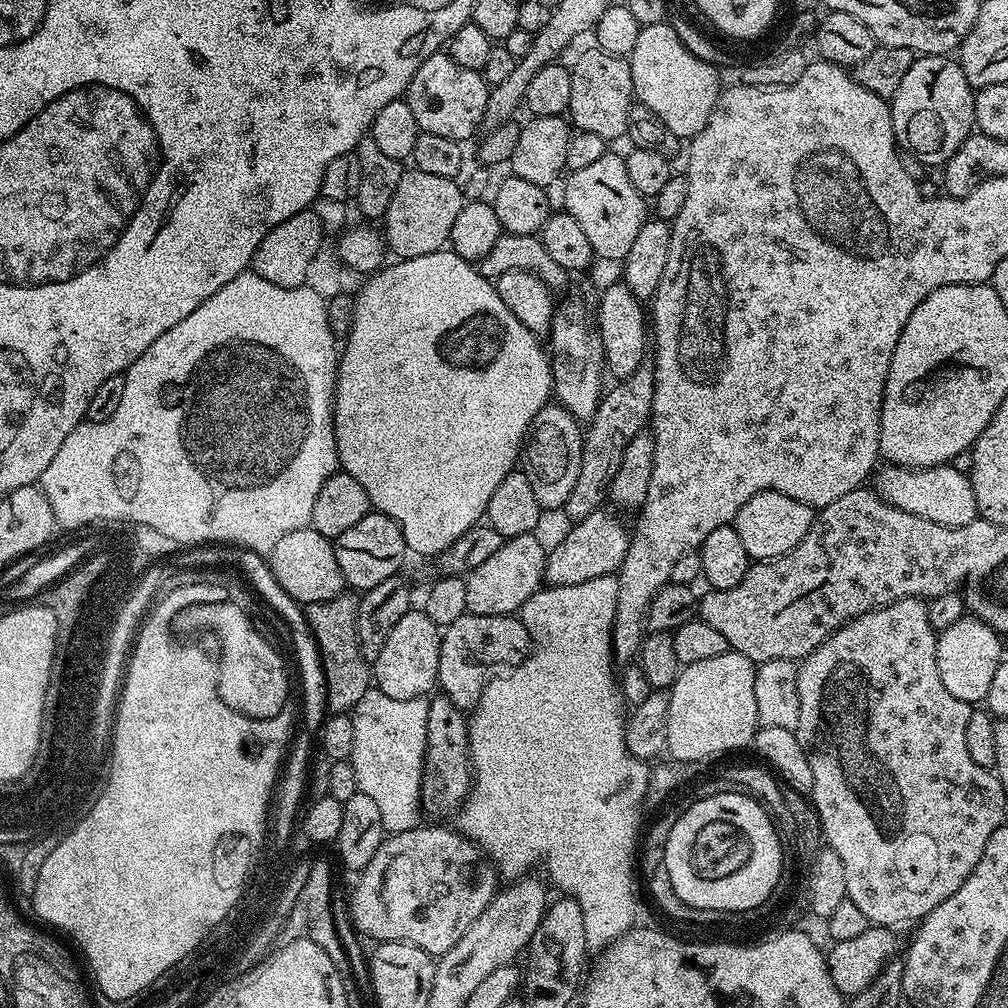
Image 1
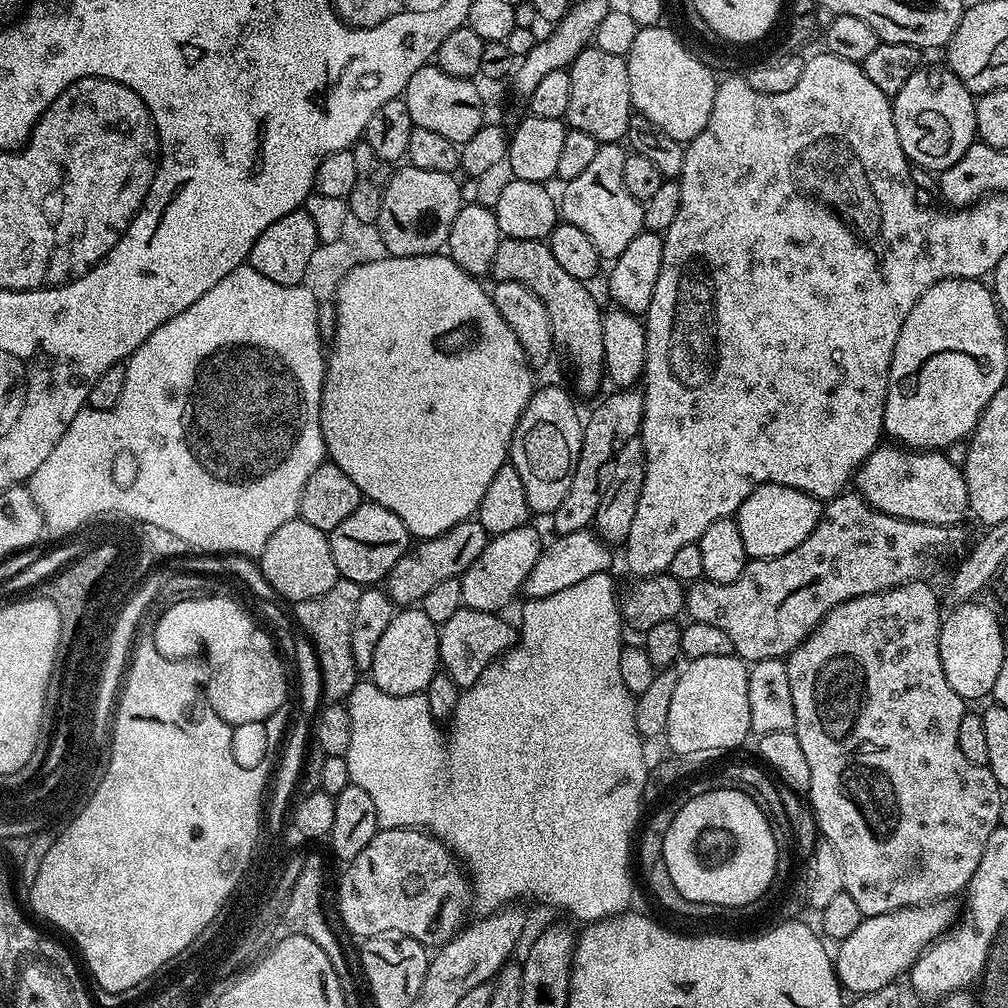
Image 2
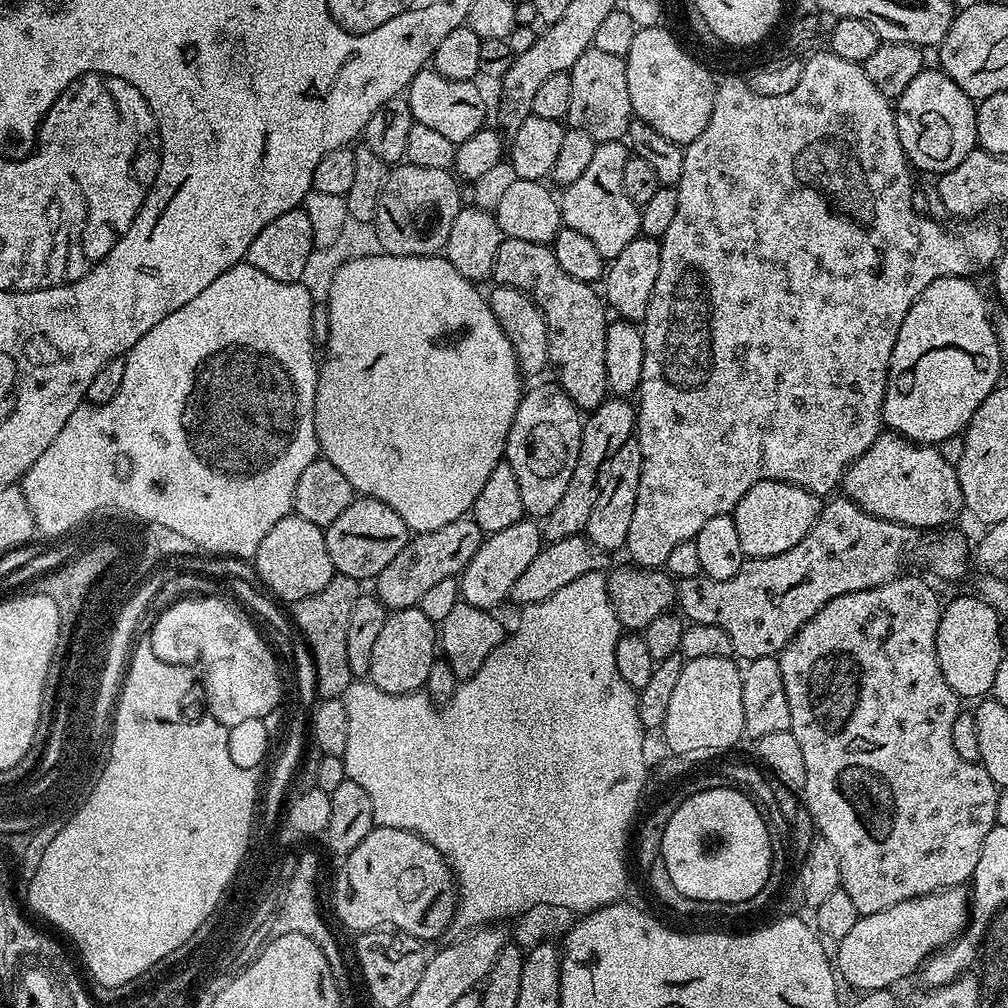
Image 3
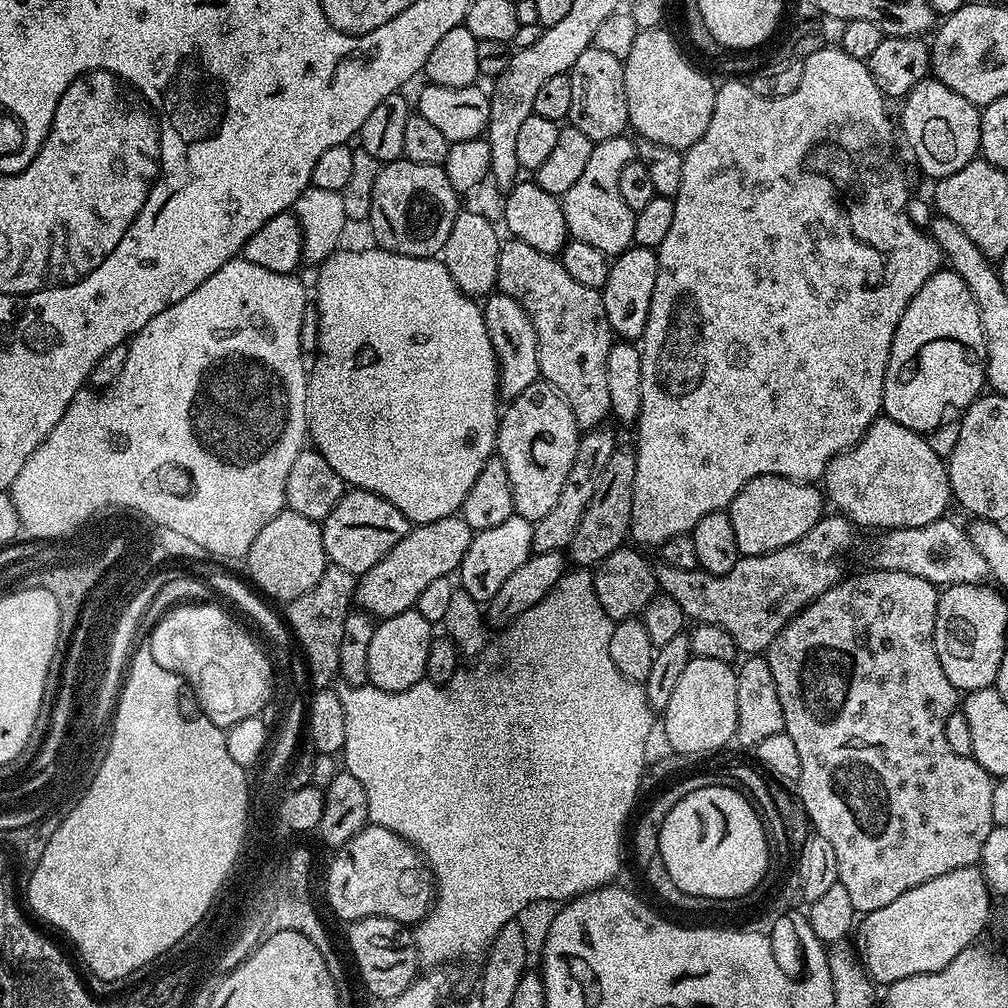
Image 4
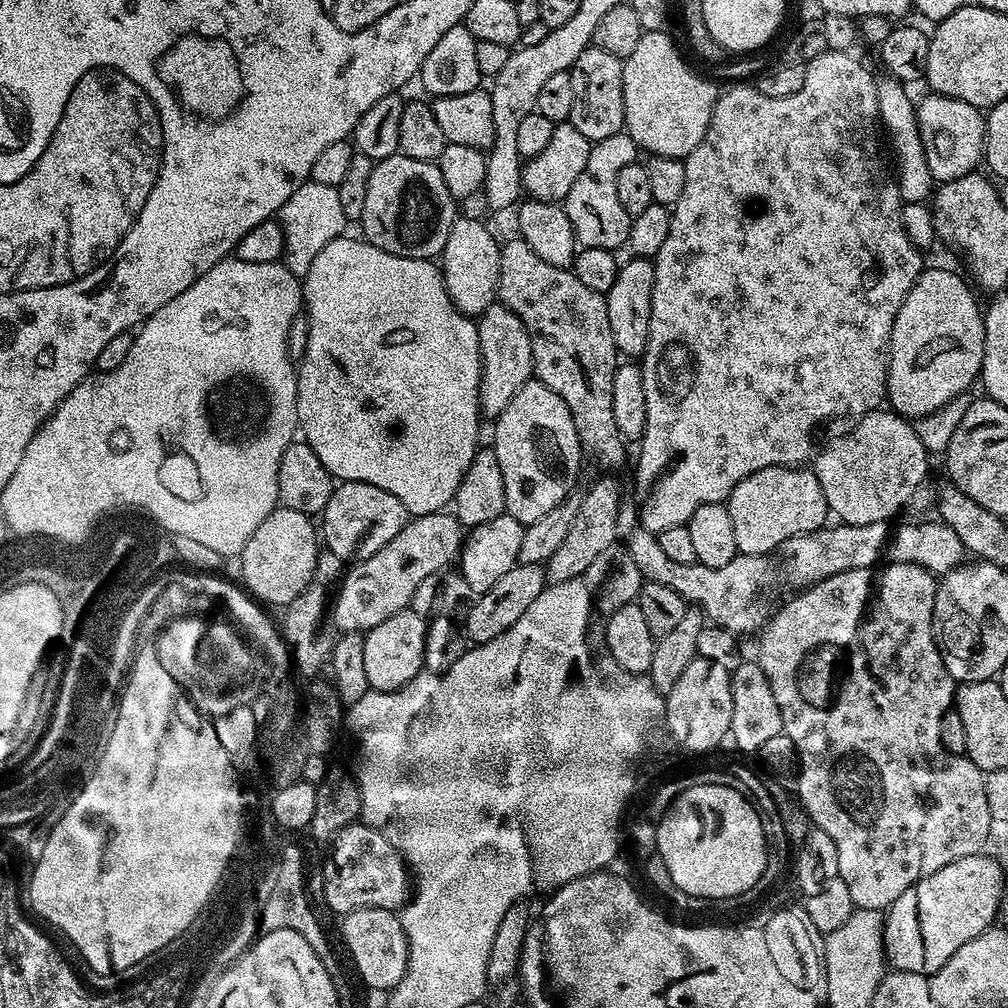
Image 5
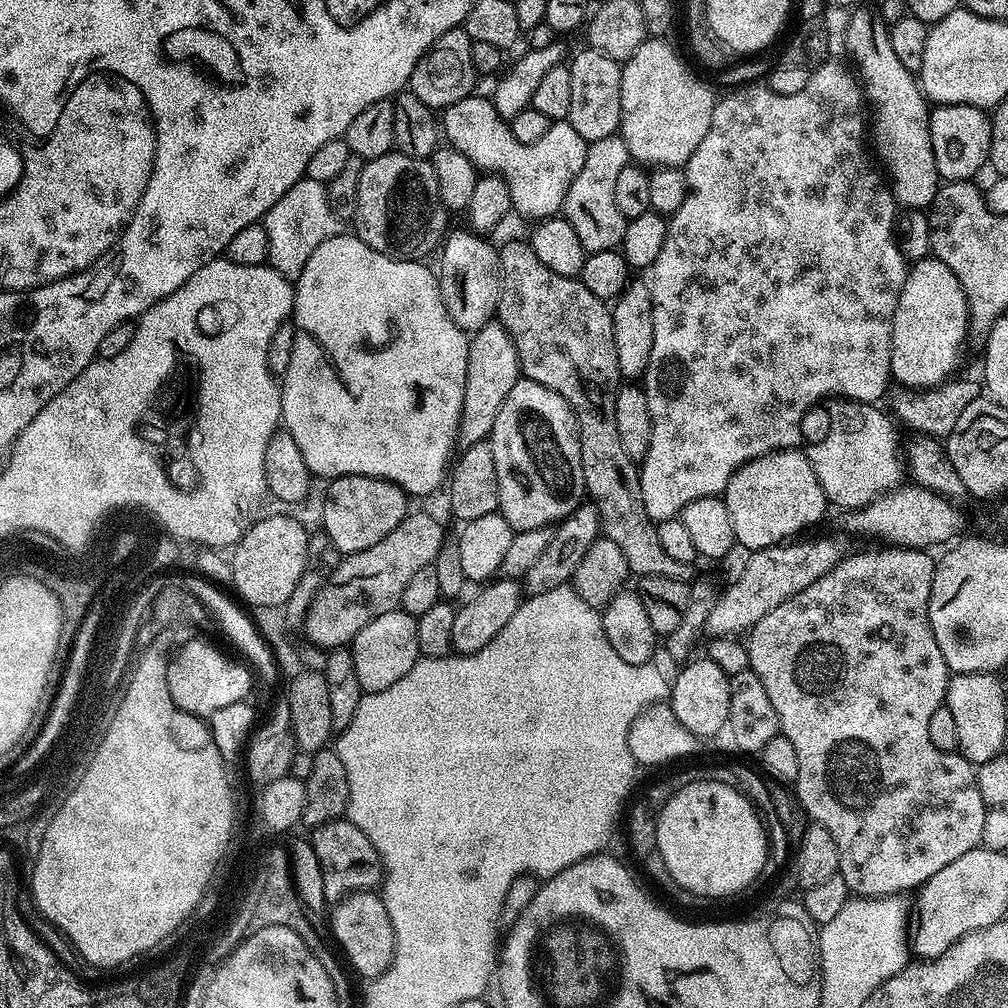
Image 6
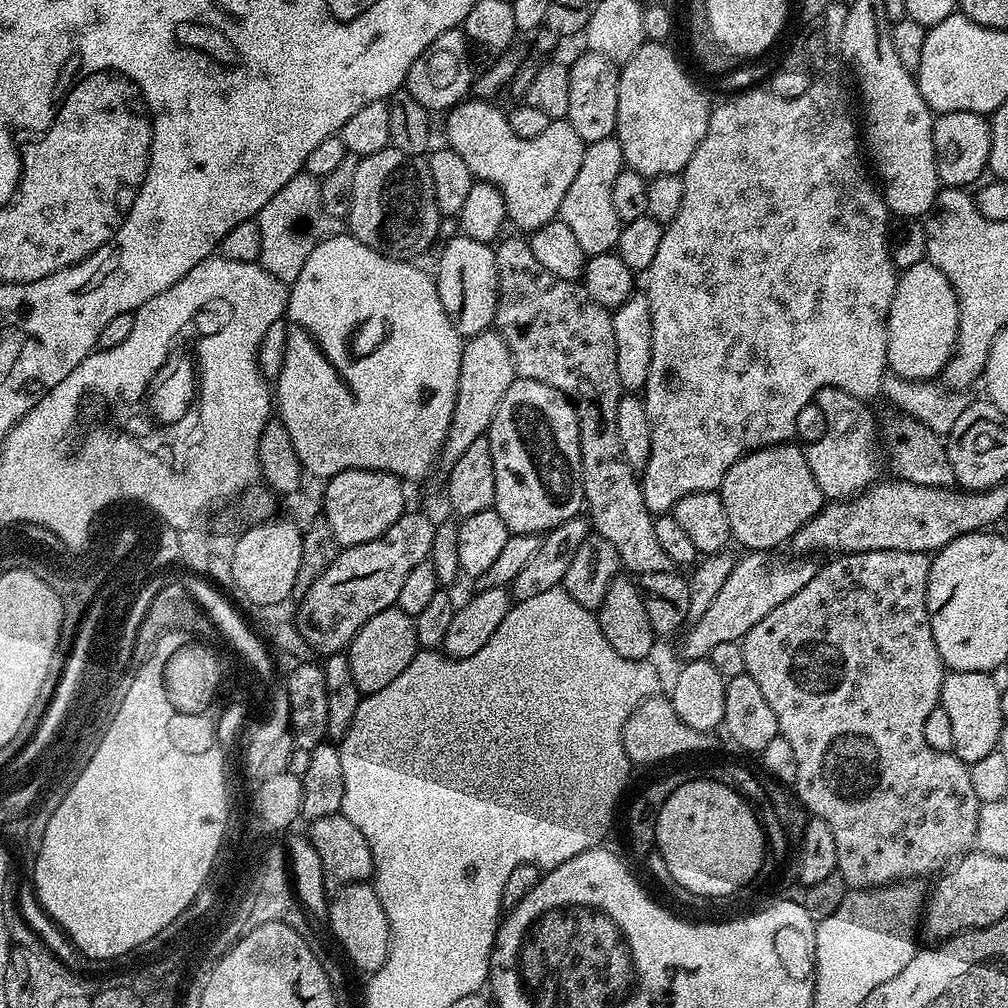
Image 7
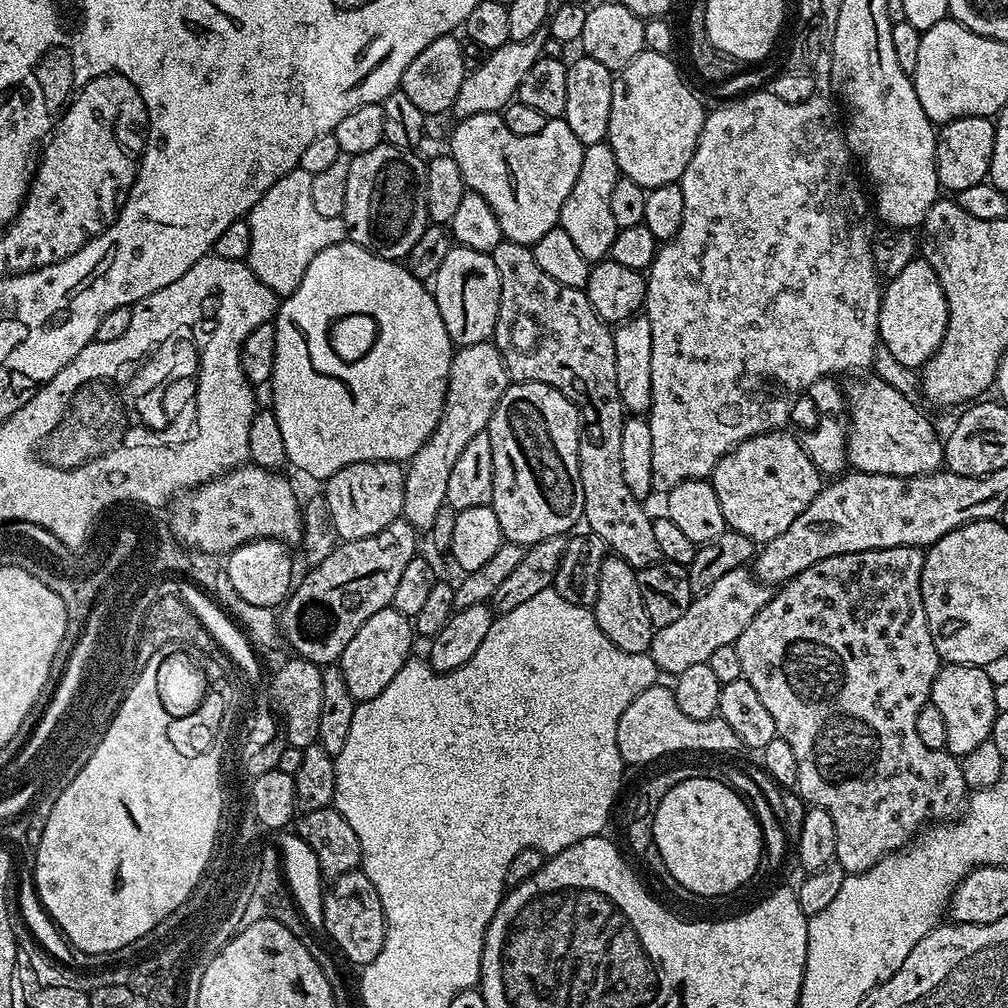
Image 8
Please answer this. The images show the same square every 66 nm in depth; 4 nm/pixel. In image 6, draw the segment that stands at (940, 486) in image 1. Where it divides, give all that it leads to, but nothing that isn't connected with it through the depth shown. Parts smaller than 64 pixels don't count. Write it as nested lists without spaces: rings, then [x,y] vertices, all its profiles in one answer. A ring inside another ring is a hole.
[[[845,399],[833,404],[832,429],[817,444],[806,448],[806,455],[829,505],[833,509],[859,510],[901,487],[900,479],[906,476],[906,456],[896,433],[897,421],[880,406]]]

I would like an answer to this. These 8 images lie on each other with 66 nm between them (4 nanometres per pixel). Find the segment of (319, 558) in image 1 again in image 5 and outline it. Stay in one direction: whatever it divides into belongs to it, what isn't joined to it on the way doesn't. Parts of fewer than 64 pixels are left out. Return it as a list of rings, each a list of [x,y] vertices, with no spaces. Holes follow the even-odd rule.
[[[278,506],[268,515],[266,522],[250,534],[250,542],[246,542],[238,557],[240,576],[244,579],[243,587],[261,605],[289,604],[306,590],[306,586],[310,586],[316,573],[318,551],[318,528],[312,525],[312,520],[309,513]]]

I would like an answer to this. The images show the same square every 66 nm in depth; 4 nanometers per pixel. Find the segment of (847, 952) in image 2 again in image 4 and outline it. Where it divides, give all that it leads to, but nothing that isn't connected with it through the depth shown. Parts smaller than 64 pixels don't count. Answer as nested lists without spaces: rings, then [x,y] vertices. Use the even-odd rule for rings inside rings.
[[[976,866],[960,868],[956,872],[934,878],[930,882],[922,882],[922,886],[914,886],[914,890],[906,890],[906,894],[894,898],[894,902],[867,913],[859,921],[858,952],[862,957],[865,972],[877,985],[887,986],[902,978],[930,974],[950,966],[950,962],[954,962],[954,958],[958,958],[958,954],[962,954],[964,948],[973,947],[979,941],[976,939],[987,924],[989,927],[990,917],[994,912],[992,899],[994,896],[984,880],[983,871]]]

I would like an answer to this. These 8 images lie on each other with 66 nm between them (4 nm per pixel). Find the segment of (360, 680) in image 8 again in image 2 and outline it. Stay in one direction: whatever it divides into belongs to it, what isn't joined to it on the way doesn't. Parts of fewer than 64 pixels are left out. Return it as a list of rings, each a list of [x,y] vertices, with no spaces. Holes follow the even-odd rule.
[[[404,606],[390,618],[390,626],[386,626],[378,646],[374,646],[374,658],[370,669],[370,680],[378,686],[378,690],[386,690],[386,694],[409,696],[410,694],[427,693],[430,678],[438,674],[440,662],[440,629],[418,606]]]

